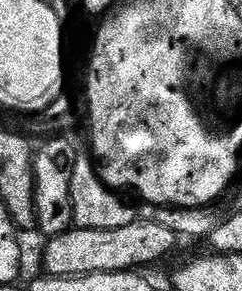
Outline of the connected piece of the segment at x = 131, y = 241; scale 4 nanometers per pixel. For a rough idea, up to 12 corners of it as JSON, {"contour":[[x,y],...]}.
{"contour":[[149,217],[44,240],[47,275],[127,271],[161,259],[171,229]]}

